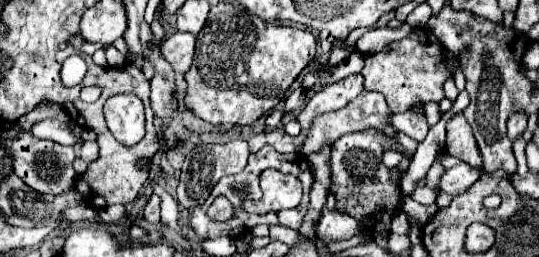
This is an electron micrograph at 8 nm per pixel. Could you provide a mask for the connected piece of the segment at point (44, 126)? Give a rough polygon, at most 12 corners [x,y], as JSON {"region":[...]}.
{"region":[[56,119],[34,123],[30,131],[36,137],[60,145],[76,145],[68,123]]}

